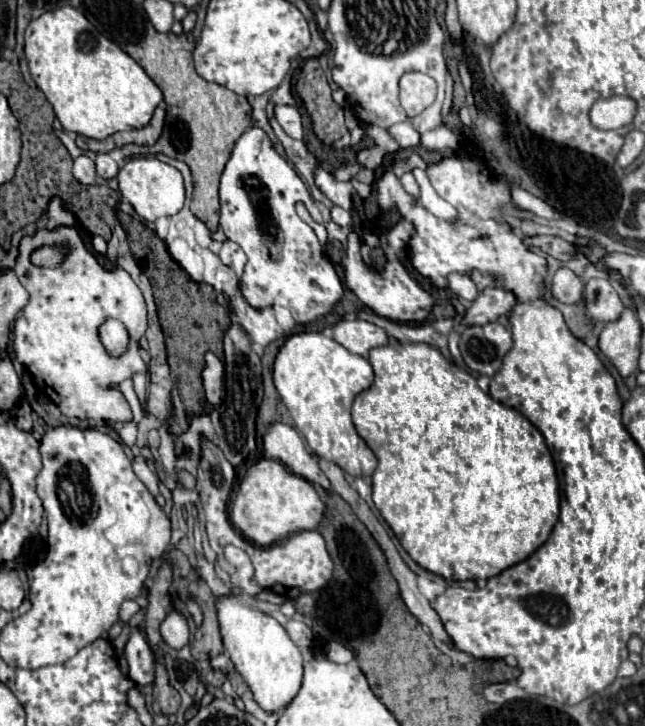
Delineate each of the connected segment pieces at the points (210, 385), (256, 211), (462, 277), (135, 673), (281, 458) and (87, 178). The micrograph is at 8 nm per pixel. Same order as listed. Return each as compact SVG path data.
M213 353L205 355L205 371L203 371L203 385L207 393L207 401L219 405L224 395L224 363L219 361Z
M259 127L247 129L239 141L235 143L235 149L231 153L231 159L225 165L225 171L221 175L219 185L219 201L221 201L221 229L227 235L227 239L241 245L241 249L247 255L247 265L243 269L239 287L245 297L245 301L253 309L265 309L265 307L287 307L297 323L311 323L317 317L329 313L343 297L343 283L339 275L333 269L333 263L325 255L325 249L317 241L313 229L301 221L301 217L295 213L295 203L303 201L311 213L311 217L321 219L321 213L311 199L305 183L299 179L299 175L291 169L291 165L281 159L281 155L271 147L271 141L267 133Z
M449 273L447 275L447 281L449 281L449 289L453 293L457 293L461 299L473 301L477 297L477 287L475 287L471 275L465 275L465 273Z
M135 631L125 645L125 659L129 663L129 677L145 687L151 685L155 679L155 667L153 667L153 653L141 635L141 631Z
M273 423L263 437L263 453L267 459L283 463L293 475L299 475L309 483L317 483L325 491L331 489L329 479L319 469L317 461L309 455L303 439L293 427L285 423Z
M85 155L77 157L77 159L75 159L75 165L73 165L73 177L75 177L79 183L83 183L83 185L93 185L93 183L95 183L95 177L97 177L93 159L89 159L89 157L85 157Z

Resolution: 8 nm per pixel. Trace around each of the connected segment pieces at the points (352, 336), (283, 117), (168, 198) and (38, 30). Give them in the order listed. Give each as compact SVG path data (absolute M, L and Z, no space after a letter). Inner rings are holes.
M341 321L335 325L333 329L333 339L343 345L349 353L355 355L367 355L369 349L379 347L379 345L387 345L389 337L387 333L367 321Z
M275 105L275 119L285 129L287 135L295 139L303 139L303 127L301 127L301 115L291 105Z
M135 157L129 159L119 175L119 193L125 201L129 201L135 209L135 213L145 219L145 221L155 221L159 217L169 217L181 211L185 203L185 187L183 187L183 177L173 169L171 165L159 161L157 157Z
M69 5L59 7L55 11L47 11L39 19L33 19L27 25L25 55L31 77L37 83L37 87L45 93L59 123L63 125L65 131L73 131L77 135L85 135L91 139L105 139L117 131L145 127L159 101L163 101L161 89L141 69L141 65L137 65L137 61L133 61L105 35L101 35L81 11Z

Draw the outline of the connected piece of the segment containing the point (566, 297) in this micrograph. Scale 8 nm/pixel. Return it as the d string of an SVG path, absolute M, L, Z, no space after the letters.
M563 267L551 279L551 293L561 303L579 303L583 299L583 283L571 269Z

